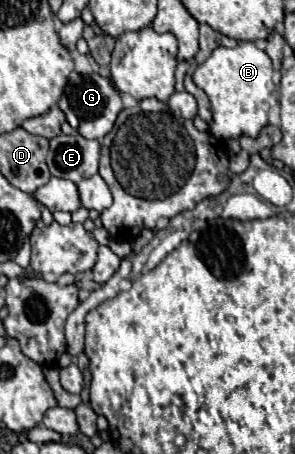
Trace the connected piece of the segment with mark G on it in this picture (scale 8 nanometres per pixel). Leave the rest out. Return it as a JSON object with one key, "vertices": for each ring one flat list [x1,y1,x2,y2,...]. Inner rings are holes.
{"vertices":[[73,74,63,90,63,96,59,98,59,108,63,110,67,120,69,120,69,112,77,118,77,130,83,138,93,138,101,142,105,134,113,128,117,114,123,110,123,102,109,78,101,74,91,74,91,76]]}

